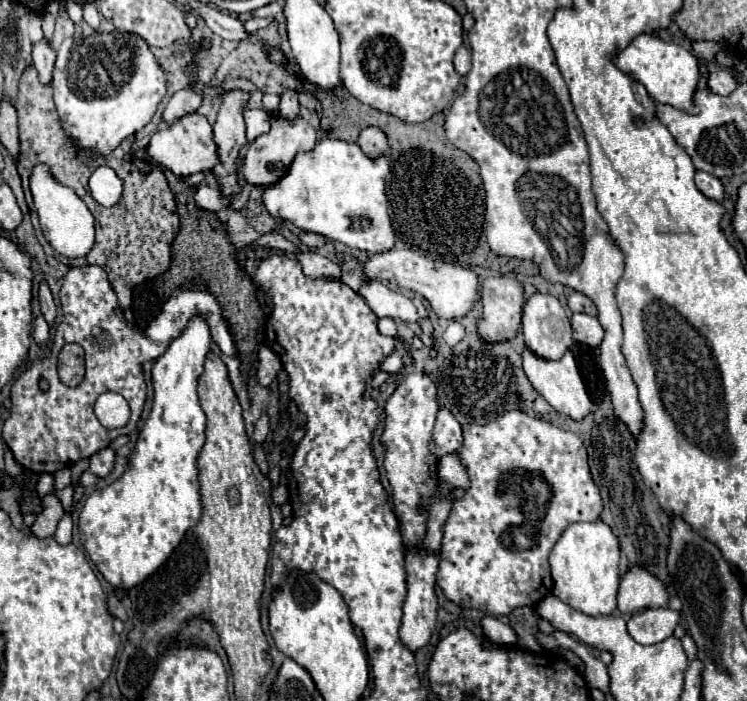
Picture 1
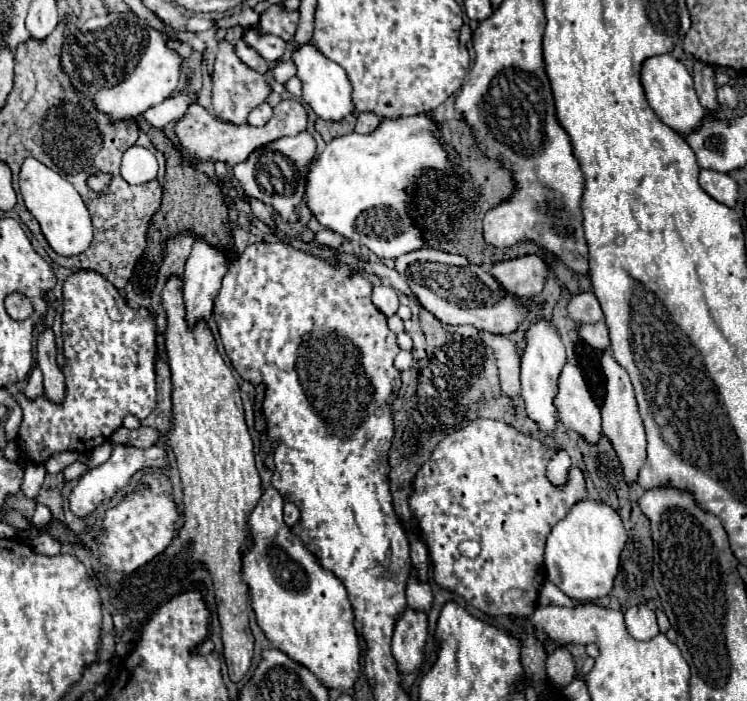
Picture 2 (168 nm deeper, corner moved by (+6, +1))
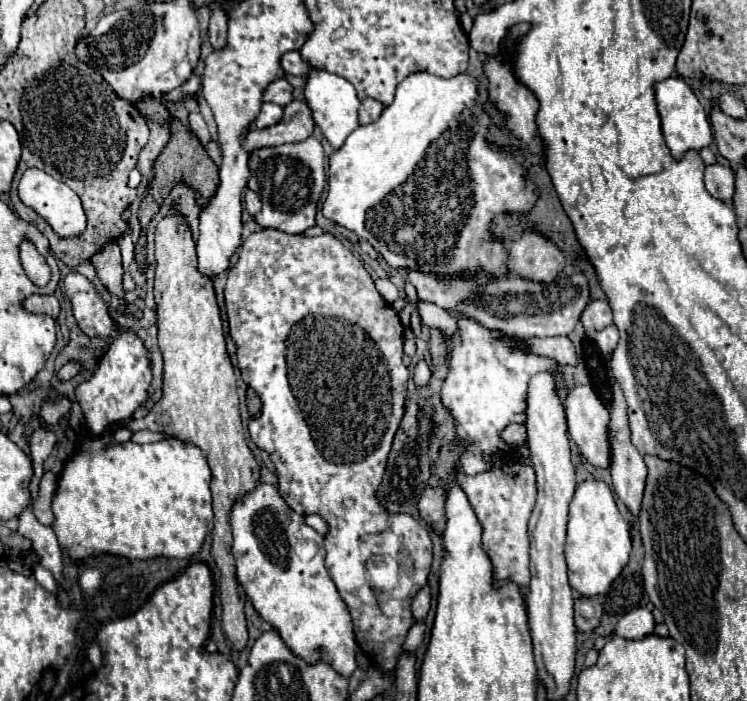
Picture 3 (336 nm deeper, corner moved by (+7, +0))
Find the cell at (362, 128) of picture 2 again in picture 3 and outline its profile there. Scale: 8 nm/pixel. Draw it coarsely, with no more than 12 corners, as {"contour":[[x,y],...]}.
{"contour":[[364,99],[358,113],[360,123],[376,121],[384,105]]}

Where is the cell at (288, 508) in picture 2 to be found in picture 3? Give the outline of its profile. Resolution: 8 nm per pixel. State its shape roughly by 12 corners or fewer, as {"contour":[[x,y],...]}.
{"contour":[[319,515],[304,516],[304,521],[322,536],[328,525]]}

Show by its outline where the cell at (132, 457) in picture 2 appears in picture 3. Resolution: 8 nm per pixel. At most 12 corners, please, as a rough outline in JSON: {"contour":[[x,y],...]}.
{"contour":[[82,443],[52,501],[74,565],[188,559],[212,525],[206,453]]}

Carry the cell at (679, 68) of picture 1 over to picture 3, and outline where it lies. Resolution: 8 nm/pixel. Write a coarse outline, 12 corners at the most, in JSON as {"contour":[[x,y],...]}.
{"contour":[[684,79],[656,85],[674,161],[712,143],[708,115]]}

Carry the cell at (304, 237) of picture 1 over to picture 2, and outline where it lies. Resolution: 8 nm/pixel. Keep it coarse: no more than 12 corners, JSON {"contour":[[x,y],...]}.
{"contour":[[325,229],[315,235],[321,246],[338,249],[346,240]]}

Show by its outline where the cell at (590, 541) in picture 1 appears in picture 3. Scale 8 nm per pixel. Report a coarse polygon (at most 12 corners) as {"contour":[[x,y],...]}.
{"contour":[[578,483],[564,547],[572,589],[604,595],[630,527],[610,487]]}

